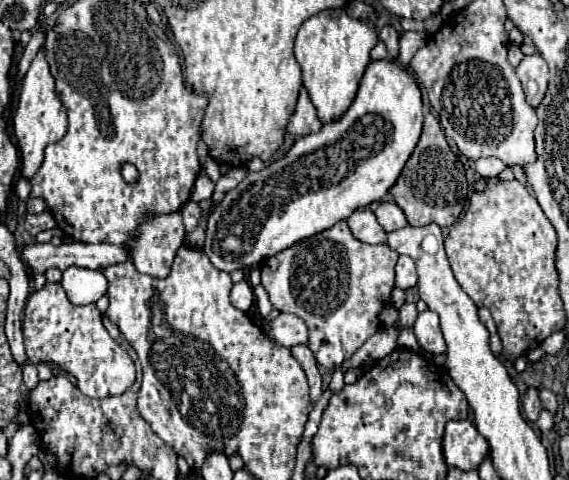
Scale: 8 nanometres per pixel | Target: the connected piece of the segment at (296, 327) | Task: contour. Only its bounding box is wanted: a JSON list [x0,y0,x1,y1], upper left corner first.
[265,313,307,347]

